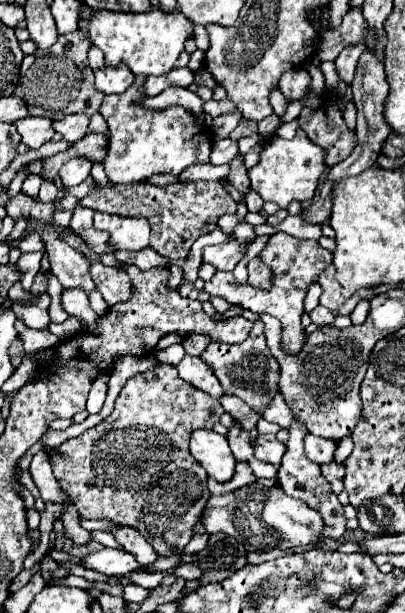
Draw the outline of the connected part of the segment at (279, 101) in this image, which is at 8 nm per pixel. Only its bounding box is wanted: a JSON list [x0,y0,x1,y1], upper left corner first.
[271,91,287,117]

